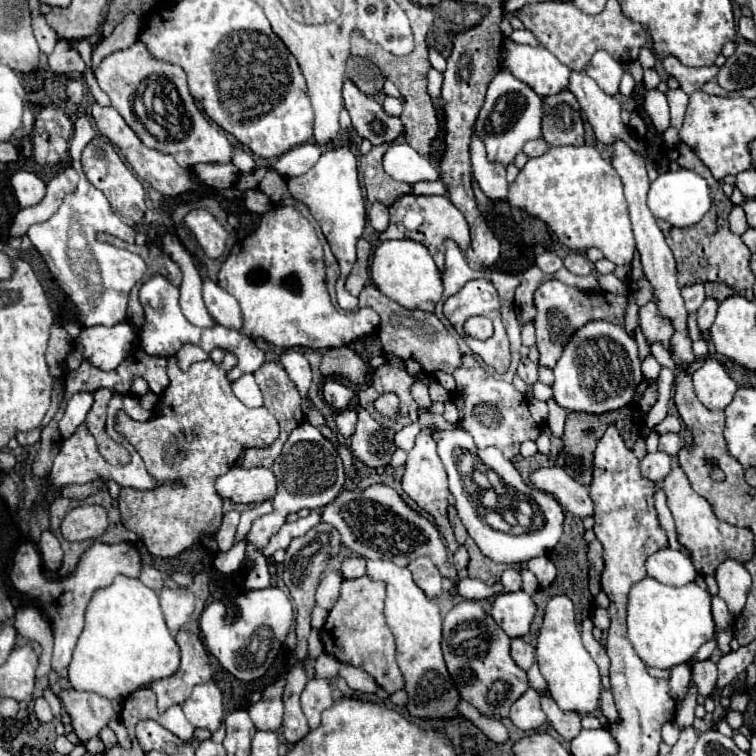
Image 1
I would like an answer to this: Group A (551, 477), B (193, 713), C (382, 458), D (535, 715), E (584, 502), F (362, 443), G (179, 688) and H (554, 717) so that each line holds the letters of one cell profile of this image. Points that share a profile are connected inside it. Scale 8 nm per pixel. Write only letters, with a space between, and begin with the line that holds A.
A E
B
C F
D
G
H

